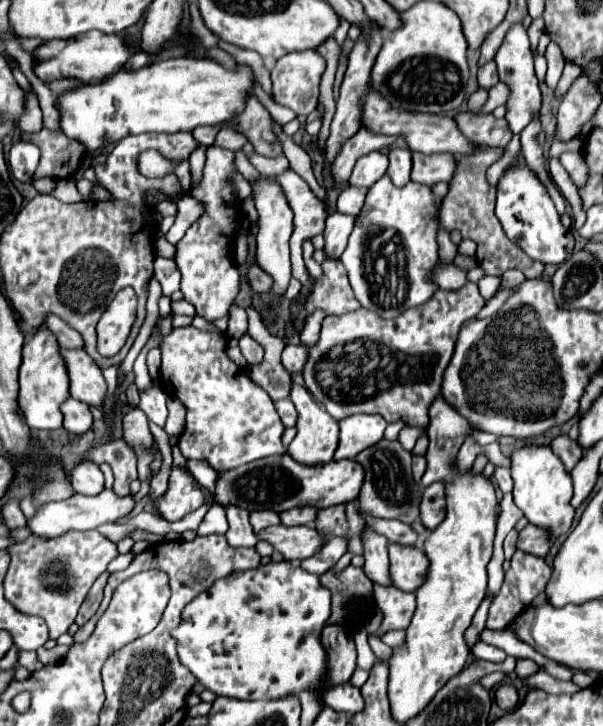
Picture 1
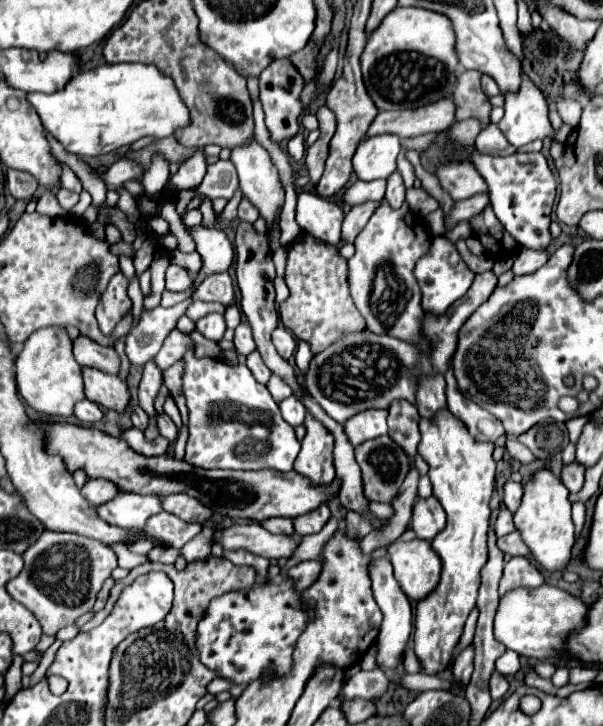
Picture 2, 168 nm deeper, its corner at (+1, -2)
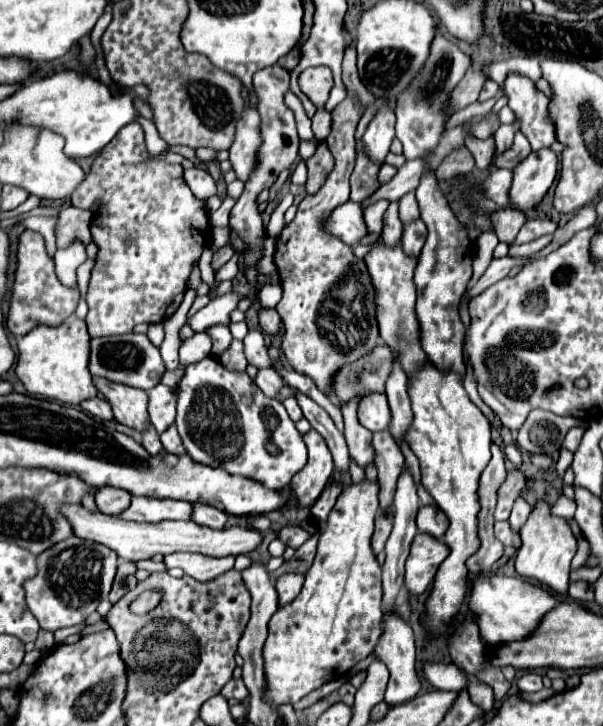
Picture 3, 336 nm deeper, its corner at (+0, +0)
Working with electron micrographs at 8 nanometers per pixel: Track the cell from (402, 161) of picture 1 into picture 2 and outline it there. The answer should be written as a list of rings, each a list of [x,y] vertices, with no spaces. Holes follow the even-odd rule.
[[[395,170],[389,178],[387,178],[387,192],[385,192],[385,200],[393,206],[399,208],[405,200],[405,184],[403,178],[399,174],[399,170]]]

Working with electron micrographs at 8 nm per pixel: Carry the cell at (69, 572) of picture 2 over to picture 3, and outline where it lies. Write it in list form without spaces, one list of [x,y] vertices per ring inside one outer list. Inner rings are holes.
[[[72,536],[68,540],[54,544],[52,548],[44,550],[38,556],[38,574],[24,584],[28,608],[36,616],[40,628],[50,632],[80,624],[98,608],[100,600],[108,596],[114,574],[116,574],[116,552],[112,552],[102,544]]]

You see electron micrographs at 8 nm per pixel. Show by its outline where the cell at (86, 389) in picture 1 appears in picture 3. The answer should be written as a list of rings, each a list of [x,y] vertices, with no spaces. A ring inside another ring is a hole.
[[[94,378],[94,384],[98,392],[110,402],[114,420],[138,432],[144,432],[150,426],[148,412],[146,412],[148,394],[144,390],[118,384],[118,382],[110,382],[104,378]]]

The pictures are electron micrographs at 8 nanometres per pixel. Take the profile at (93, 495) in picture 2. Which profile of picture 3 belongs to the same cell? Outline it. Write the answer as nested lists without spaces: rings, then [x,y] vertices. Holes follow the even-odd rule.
[[[104,486],[96,492],[96,506],[102,514],[120,516],[130,506],[130,498],[132,494],[128,494],[128,490]]]

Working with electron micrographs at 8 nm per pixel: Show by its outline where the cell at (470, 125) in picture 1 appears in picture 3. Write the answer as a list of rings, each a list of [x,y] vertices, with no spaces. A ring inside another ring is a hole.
[[[518,132],[514,146],[496,158],[496,166],[514,170],[516,164],[520,164],[528,154],[530,154],[530,142],[526,140],[526,136],[522,132]]]

